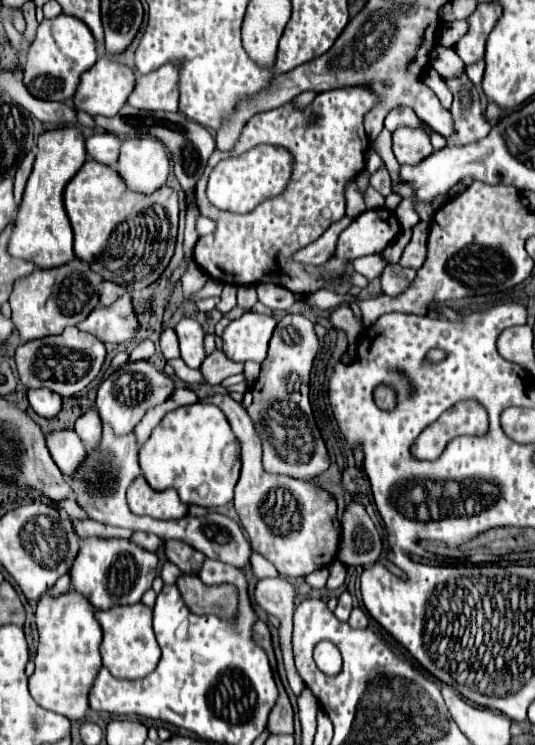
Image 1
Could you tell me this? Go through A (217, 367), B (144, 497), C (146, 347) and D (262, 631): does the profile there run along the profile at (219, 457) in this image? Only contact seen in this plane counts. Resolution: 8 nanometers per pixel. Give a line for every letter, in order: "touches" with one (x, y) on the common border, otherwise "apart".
A: apart
B: touches (164, 490)
C: apart
D: apart

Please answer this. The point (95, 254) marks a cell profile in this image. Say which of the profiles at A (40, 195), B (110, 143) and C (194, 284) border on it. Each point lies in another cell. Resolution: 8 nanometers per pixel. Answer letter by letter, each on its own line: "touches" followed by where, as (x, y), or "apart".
A: touches (65, 207)
B: touches (100, 162)
C: apart

